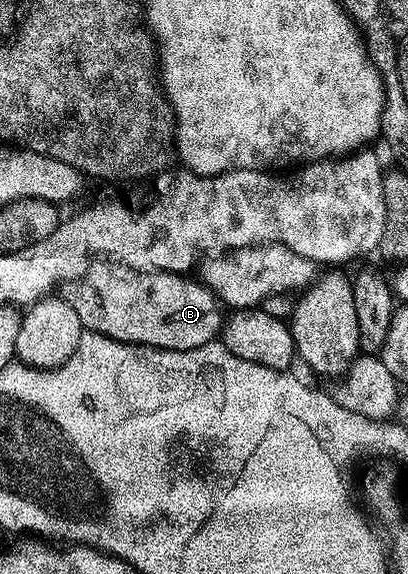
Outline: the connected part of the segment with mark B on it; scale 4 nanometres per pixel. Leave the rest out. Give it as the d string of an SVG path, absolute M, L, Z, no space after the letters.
M100 262L88 275L67 285L66 299L74 306L78 322L90 332L97 332L119 344L141 344L166 350L194 350L203 344L213 343L221 335L226 324L221 301L207 283L199 284L188 274L179 272L139 272L126 267L123 262Z

